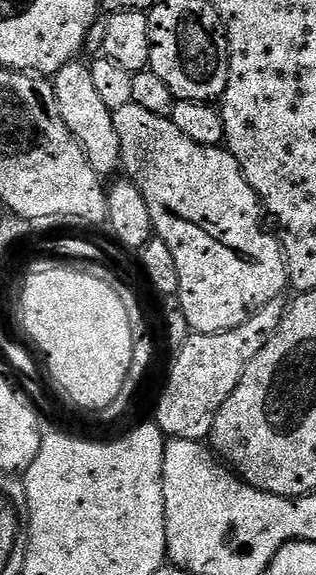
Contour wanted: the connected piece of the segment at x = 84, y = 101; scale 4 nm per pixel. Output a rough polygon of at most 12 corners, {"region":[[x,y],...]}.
{"region":[[90,66],[53,77],[57,109],[101,177],[121,167],[121,137]]}

